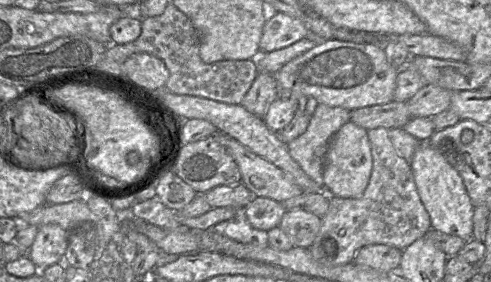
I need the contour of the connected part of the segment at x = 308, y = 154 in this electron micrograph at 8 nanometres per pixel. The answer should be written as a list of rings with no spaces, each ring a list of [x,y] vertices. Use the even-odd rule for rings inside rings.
[[[319,104],[307,131],[288,145],[290,155],[304,172],[323,187],[323,169],[330,140],[348,121],[351,111]]]

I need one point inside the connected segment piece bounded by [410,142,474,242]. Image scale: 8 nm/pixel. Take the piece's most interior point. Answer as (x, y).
(441, 189)

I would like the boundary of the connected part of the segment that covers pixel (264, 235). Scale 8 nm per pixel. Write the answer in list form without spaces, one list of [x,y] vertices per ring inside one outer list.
[[[241,211],[234,218],[216,224],[212,230],[237,242],[268,246],[268,231],[254,228]]]

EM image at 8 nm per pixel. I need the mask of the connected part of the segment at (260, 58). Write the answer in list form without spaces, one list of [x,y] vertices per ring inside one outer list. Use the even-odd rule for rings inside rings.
[[[305,38],[288,47],[272,52],[261,52],[253,60],[258,66],[259,73],[277,73],[285,64],[295,57],[307,52],[317,45],[315,40]]]

